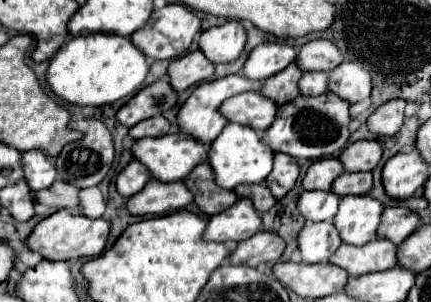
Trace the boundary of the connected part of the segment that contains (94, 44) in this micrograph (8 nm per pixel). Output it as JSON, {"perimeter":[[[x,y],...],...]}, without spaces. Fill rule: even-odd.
{"perimeter":[[[81,35],[73,37],[53,55],[45,81],[51,87],[51,91],[73,105],[79,107],[101,107],[107,103],[113,103],[123,97],[131,97],[139,91],[149,71],[147,57],[131,43],[131,39],[121,35]]]}

